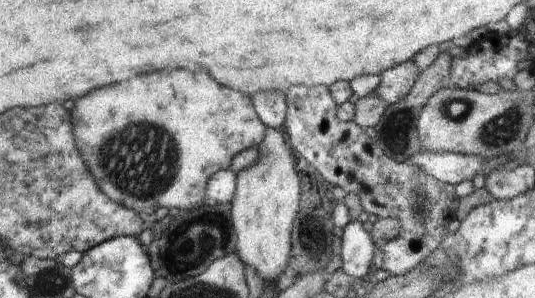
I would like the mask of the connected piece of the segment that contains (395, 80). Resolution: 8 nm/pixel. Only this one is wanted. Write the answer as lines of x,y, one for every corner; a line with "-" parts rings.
414,60
404,62
381,73
381,82
373,95
382,98
386,105
395,105
403,100
413,88
419,74

